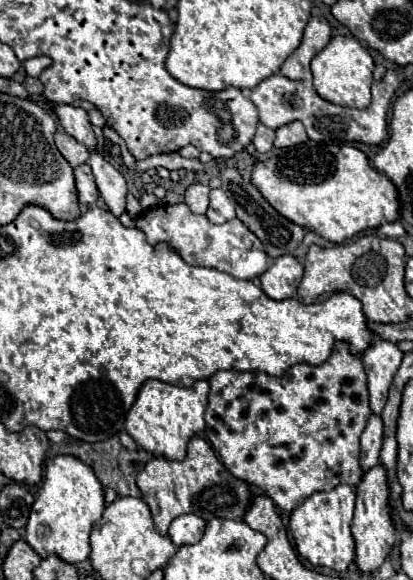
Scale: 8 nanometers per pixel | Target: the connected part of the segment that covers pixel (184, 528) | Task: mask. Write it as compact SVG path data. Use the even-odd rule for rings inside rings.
M193 513L189 515L181 515L177 517L171 525L169 525L169 539L173 541L173 545L181 547L181 545L193 545L203 537L205 531L205 521Z

